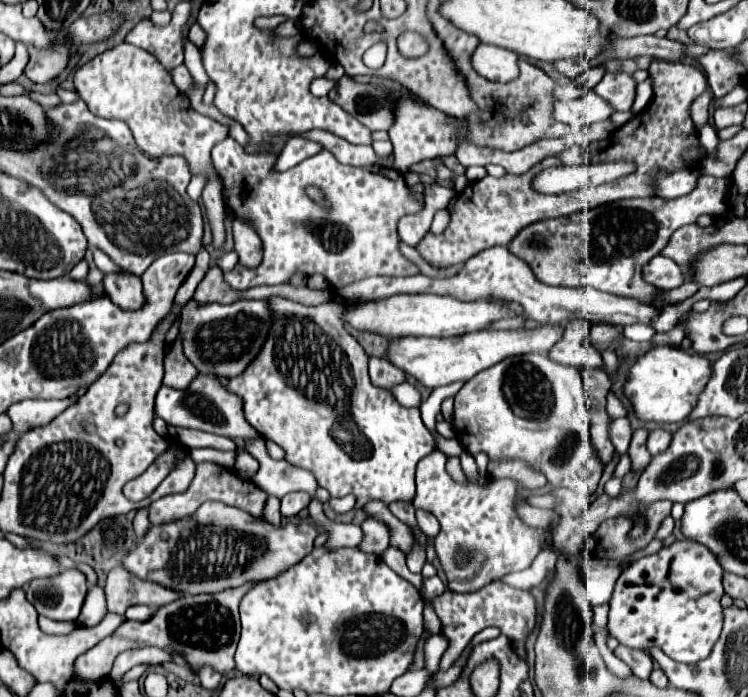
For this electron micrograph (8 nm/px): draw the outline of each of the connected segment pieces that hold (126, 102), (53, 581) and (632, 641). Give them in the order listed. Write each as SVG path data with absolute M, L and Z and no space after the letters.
M127 42L105 50L97 58L89 60L75 72L75 90L91 112L101 118L123 120L137 146L153 156L183 156L189 164L191 176L205 176L207 184L201 192L205 214L213 232L213 248L223 248L225 242L225 204L221 194L221 180L211 162L211 148L229 136L229 126L221 124L201 112L193 110L189 98L177 90L169 70L165 70L155 56L143 48L131 46Z
M71 568L51 578L31 580L25 592L39 614L51 620L77 620L87 594L87 580L81 570Z
M677 540L677 542L673 542L671 546L665 546L665 548L661 548L659 552L655 552L655 554L651 554L651 556L645 556L645 558L641 558L641 560L635 560L635 562L631 562L625 570L623 570L623 574L619 576L619 580L617 580L617 584L615 584L615 592L613 592L613 596L611 596L611 600L609 600L609 624L607 624L607 630L609 630L609 634L613 636L613 638L617 638L619 640L619 644L623 644L623 646L629 646L629 648L639 648L639 650L649 650L649 648L653 648L653 646L659 646L669 658L673 658L675 662L699 662L699 660L703 660L707 654L711 654L711 648L715 646L715 642L719 640L719 634L721 634L721 626L723 626L723 608L721 608L721 596L723 596L723 568L721 568L721 564L717 564L717 560L715 560L715 556L713 556L713 552L711 550L707 550L703 544L699 544L699 542L693 542L693 540Z

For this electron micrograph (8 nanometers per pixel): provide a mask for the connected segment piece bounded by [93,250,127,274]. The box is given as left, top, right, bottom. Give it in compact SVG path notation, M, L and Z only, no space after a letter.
M93 250L93 256L95 256L95 264L97 264L97 268L101 270L101 272L115 272L115 274L121 274L121 272L127 272L127 270L123 270L123 268L119 268L117 264L113 264L111 262L111 258L107 256L107 254L103 254L103 252L99 252L99 250Z

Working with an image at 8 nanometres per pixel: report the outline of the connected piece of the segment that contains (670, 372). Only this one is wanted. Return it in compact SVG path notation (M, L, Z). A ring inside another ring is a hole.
M657 346L637 356L637 360L629 366L627 380L623 384L623 394L631 400L633 412L641 422L683 422L687 412L695 408L695 400L699 392L703 392L703 384L707 384L709 378L711 362L705 356L671 346Z

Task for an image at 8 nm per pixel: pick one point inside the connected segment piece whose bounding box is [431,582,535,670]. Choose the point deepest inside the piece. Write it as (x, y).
(463, 615)

